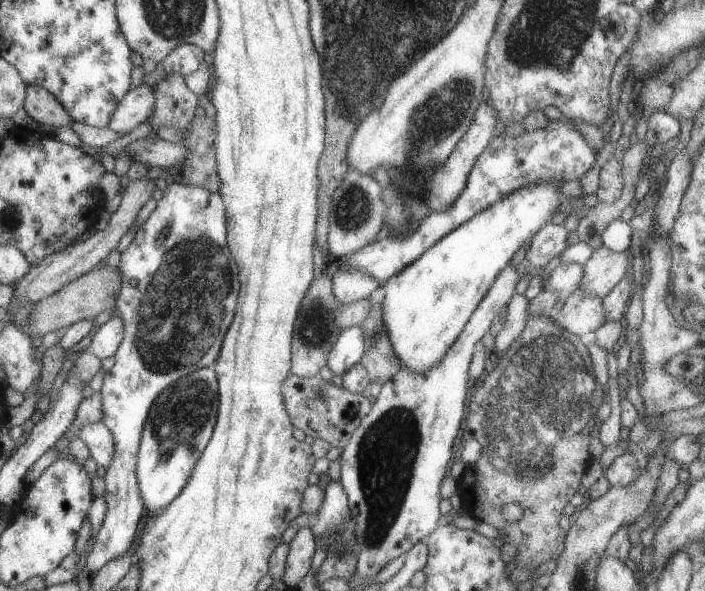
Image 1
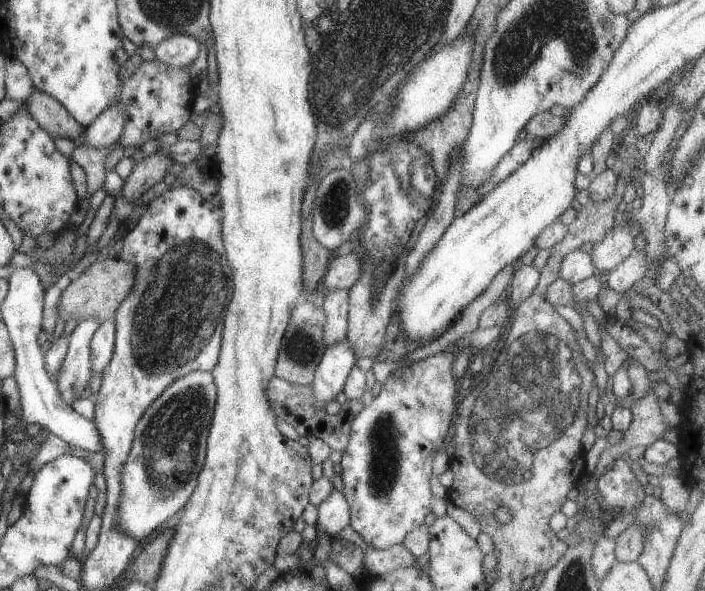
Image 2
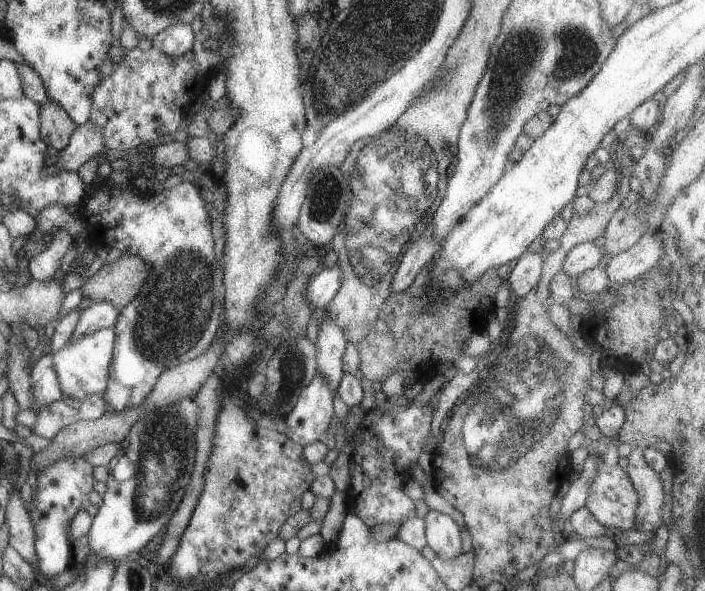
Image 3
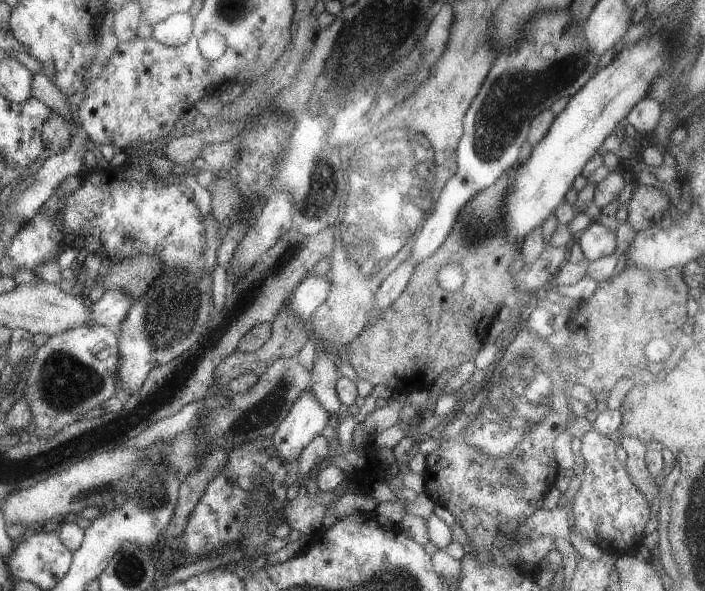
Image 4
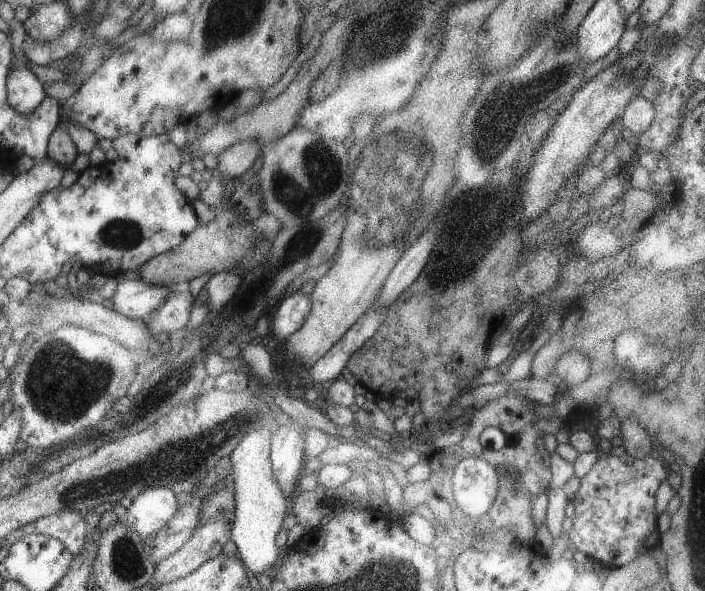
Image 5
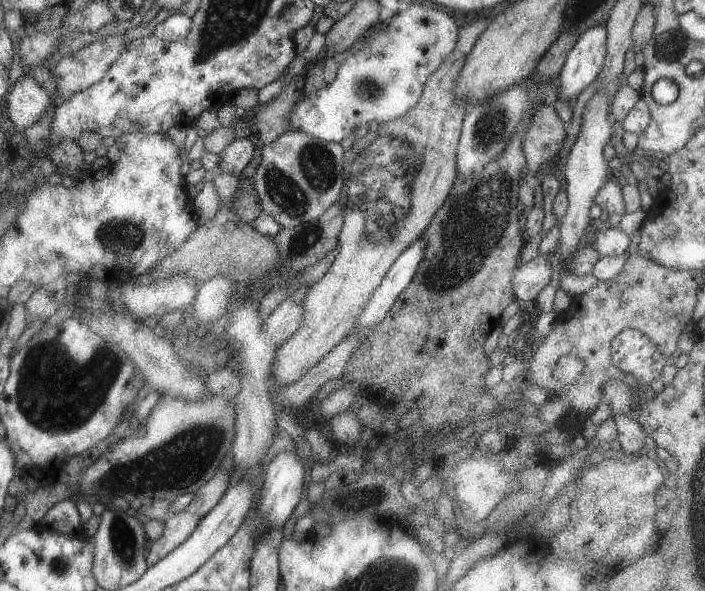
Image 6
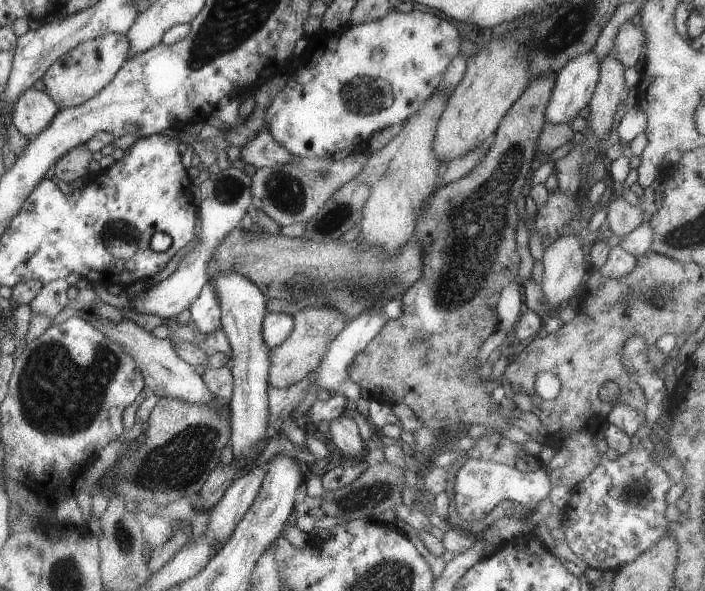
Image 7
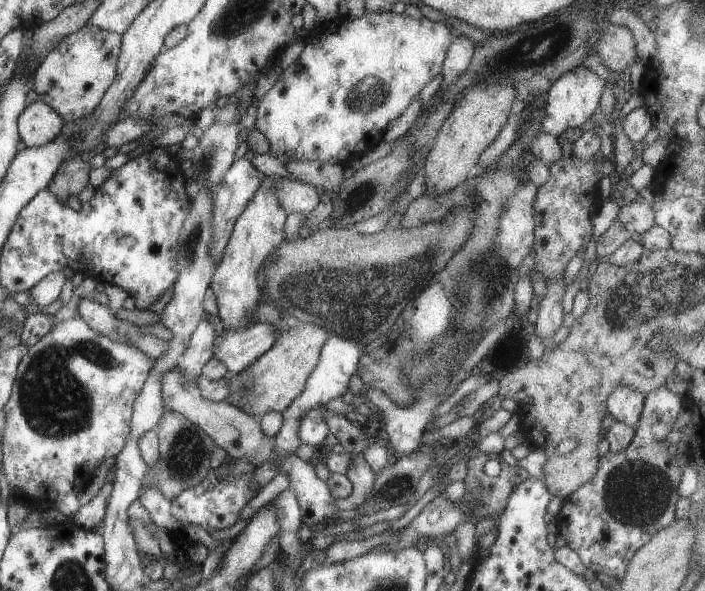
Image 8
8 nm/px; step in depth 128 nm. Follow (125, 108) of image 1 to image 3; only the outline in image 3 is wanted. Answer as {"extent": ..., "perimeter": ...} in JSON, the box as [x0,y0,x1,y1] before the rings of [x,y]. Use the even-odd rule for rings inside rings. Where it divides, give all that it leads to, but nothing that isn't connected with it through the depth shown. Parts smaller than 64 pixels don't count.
{"extent":[50,122,105,171],"perimeter":[[[87,122],[76,125],[67,146],[62,148],[50,163],[57,165],[61,170],[76,171],[83,162],[101,154],[105,150],[104,146],[103,134],[95,124]]]}

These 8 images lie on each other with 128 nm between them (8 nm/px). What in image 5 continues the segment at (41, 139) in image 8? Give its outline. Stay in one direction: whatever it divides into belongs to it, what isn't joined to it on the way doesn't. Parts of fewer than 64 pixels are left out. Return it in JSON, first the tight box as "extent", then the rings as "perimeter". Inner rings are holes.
{"extent":[6,64,45,114],"perimeter":[[[21,64],[10,69],[6,78],[6,100],[17,114],[29,114],[45,98],[43,85]]]}

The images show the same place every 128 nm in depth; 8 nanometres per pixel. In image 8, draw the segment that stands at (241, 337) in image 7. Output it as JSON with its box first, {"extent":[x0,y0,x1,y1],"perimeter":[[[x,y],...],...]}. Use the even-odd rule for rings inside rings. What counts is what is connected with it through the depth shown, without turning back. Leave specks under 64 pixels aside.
{"extent":[208,175,288,330],"perimeter":[[[263,175],[257,192],[253,194],[253,198],[249,200],[249,204],[245,206],[245,210],[233,225],[222,258],[216,264],[215,272],[211,274],[208,286],[215,295],[217,315],[224,330],[229,328],[237,330],[241,326],[253,324],[247,314],[251,314],[254,307],[259,304],[260,296],[263,295],[257,278],[259,266],[269,256],[269,252],[285,239],[283,222],[288,214],[279,206],[275,190],[277,188],[273,186],[273,175]]]}

